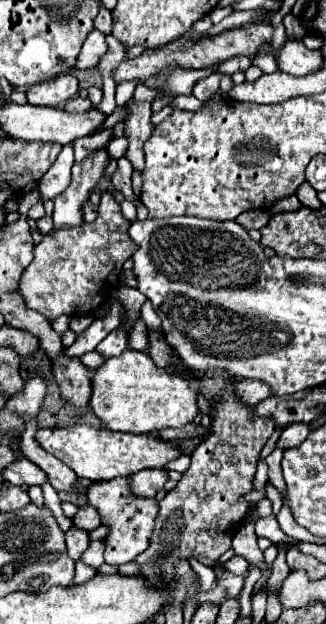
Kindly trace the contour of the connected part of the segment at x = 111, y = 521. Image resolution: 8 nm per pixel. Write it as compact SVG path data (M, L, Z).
M116 477L110 481L96 481L84 489L86 505L94 507L100 515L102 525L108 527L108 535L104 537L104 561L112 565L122 565L136 559L150 545L154 519L158 515L158 501L154 497L136 497L130 491L130 477Z

